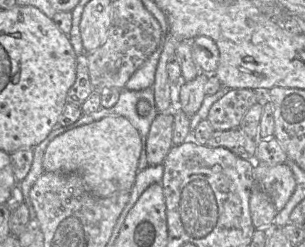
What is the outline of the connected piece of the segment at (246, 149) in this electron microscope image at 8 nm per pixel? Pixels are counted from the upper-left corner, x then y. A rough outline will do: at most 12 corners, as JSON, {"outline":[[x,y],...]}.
{"outline":[[239,128],[215,130],[206,145],[254,161],[257,142]]}

